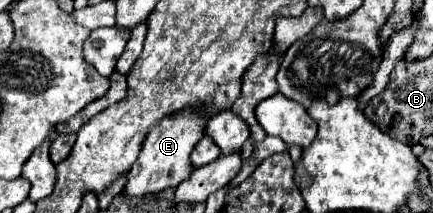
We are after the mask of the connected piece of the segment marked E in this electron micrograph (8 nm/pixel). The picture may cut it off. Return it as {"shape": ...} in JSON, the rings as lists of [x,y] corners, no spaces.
{"shape":[[[182,110],[178,114],[172,114],[164,120],[160,120],[156,126],[152,126],[150,134],[146,136],[146,142],[142,144],[140,156],[134,162],[132,170],[126,176],[126,184],[122,190],[122,196],[146,196],[146,194],[158,194],[166,188],[180,186],[186,178],[190,178],[194,166],[190,162],[190,154],[194,150],[194,144],[204,136],[204,122],[194,110]]]}

